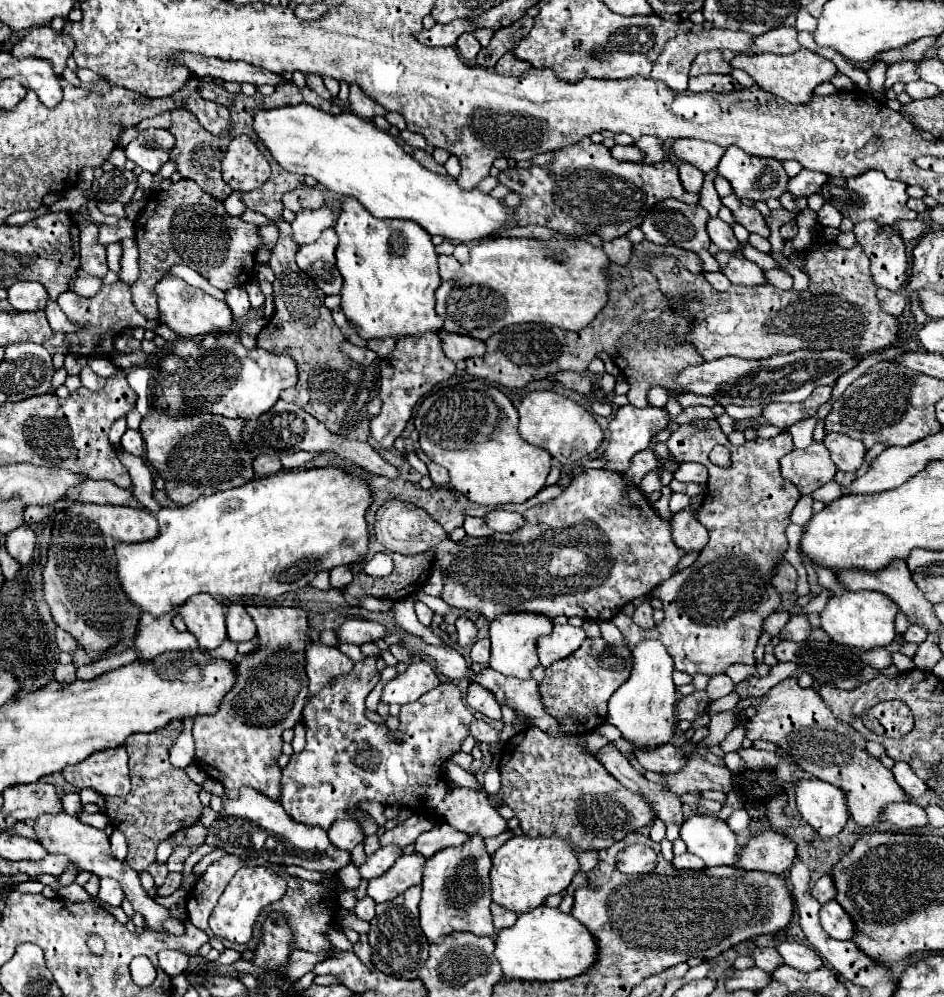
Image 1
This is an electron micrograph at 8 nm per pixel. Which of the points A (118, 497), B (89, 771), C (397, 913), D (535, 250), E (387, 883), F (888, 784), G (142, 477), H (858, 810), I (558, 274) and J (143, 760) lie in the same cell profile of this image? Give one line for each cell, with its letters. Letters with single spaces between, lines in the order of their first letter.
A
B
C
D I
E
F H
G
J

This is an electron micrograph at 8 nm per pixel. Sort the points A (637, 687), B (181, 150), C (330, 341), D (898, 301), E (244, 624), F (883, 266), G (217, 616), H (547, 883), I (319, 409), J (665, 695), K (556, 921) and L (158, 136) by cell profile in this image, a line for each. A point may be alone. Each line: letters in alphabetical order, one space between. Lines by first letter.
A J
B
C I
D
E
F
G
H
K
L

